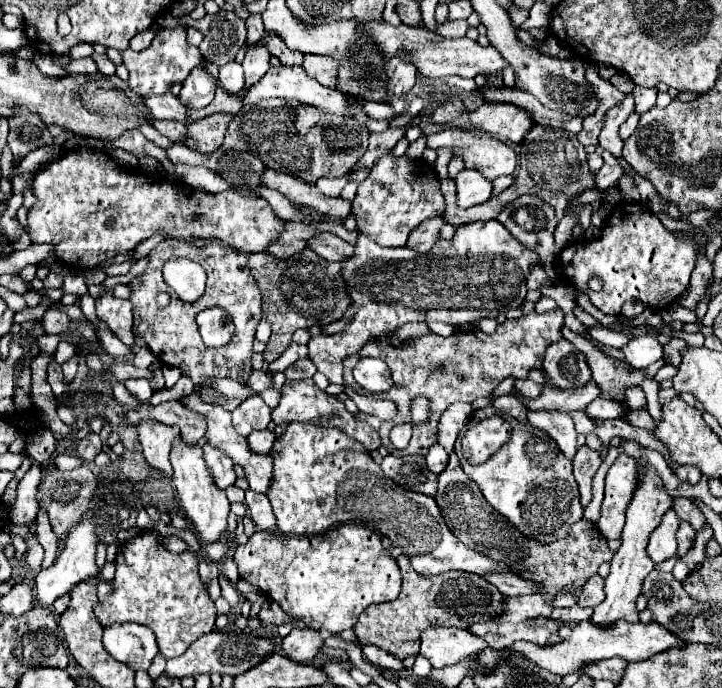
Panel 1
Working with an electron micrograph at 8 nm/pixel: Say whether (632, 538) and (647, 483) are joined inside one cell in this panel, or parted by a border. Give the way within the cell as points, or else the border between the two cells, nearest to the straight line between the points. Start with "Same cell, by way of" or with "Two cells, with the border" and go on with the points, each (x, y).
Same cell, by way of (638, 511)

